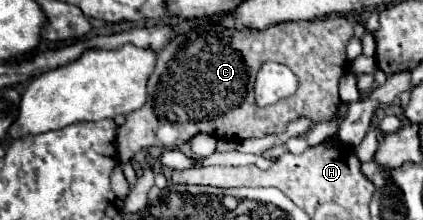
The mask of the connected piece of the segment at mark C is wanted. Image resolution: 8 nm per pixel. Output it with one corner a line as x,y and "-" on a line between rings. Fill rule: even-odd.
329,16
313,22
285,22
279,26
271,26
267,30
225,30
219,26
199,26
183,32
177,36
171,44
167,44
157,54
157,64
153,70
153,76
147,82
147,102
143,108
131,112
125,118
125,124
119,126
117,132
117,156
119,162
129,162
131,156
143,148
149,146
167,146
175,148
185,144
197,134
211,134
215,138
227,138
233,142
273,134
273,132
285,132
285,128
297,120
297,118
309,118
313,124
329,122
335,118
337,106
339,106
339,92
337,84
341,74
345,72
343,66
349,66
345,46
353,38
353,24
347,22
341,16
-
263,62
281,62
287,64
287,68
293,70
293,74
299,78
297,92
281,100
273,106
259,108
253,100
253,80

